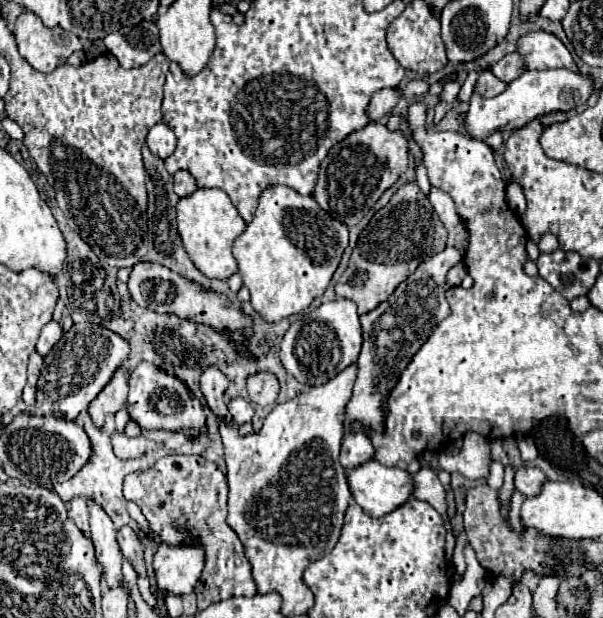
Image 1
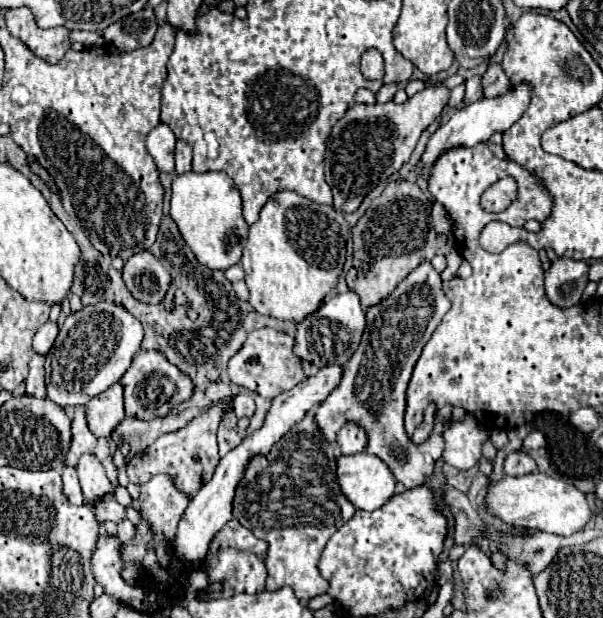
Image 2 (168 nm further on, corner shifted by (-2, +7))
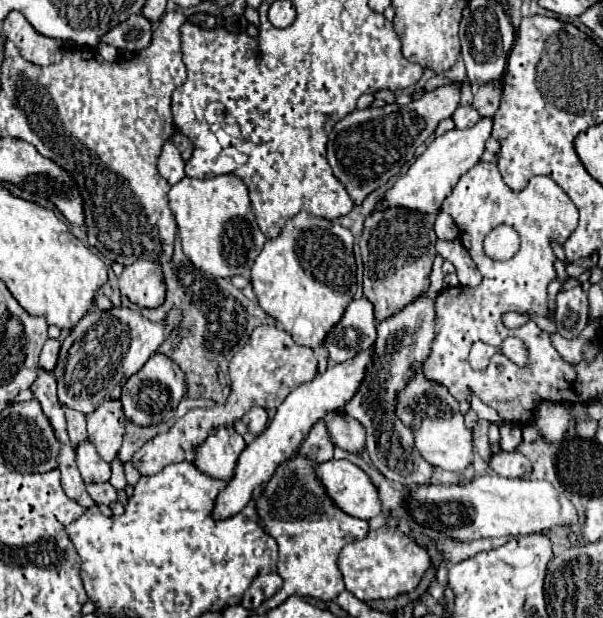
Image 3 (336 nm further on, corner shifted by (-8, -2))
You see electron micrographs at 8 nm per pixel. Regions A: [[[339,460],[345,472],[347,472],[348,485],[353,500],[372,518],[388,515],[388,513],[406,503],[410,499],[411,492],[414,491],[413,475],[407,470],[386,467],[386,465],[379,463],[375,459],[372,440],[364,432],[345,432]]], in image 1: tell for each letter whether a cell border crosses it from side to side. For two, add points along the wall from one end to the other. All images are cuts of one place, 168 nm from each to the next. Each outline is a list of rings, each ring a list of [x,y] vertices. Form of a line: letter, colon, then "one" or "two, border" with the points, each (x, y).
A: two, border (374, 458), (355, 466), (347, 472)

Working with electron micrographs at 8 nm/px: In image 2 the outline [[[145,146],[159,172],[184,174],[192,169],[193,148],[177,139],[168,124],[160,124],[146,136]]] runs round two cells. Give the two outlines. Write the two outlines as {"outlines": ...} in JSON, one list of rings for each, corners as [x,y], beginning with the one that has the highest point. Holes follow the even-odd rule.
{"outlines":[[[[160,124],[152,129],[146,136],[145,146],[148,154],[152,156],[159,172],[175,174],[175,145],[177,137],[168,124]]],[[[177,139],[175,145],[175,174],[184,174],[192,169],[193,148],[188,142]]]]}

